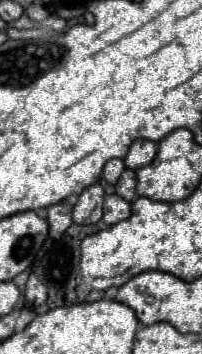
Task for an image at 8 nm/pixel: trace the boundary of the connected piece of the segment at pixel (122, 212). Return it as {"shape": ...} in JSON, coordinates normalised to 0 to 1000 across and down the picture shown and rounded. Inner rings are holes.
{"shape":[[[545,548],[515,559],[515,610],[505,621],[545,638],[545,633],[574,633],[594,621],[624,621],[644,616],[653,593],[644,593],[644,571],[624,571],[614,559],[594,559],[584,548]]]}

